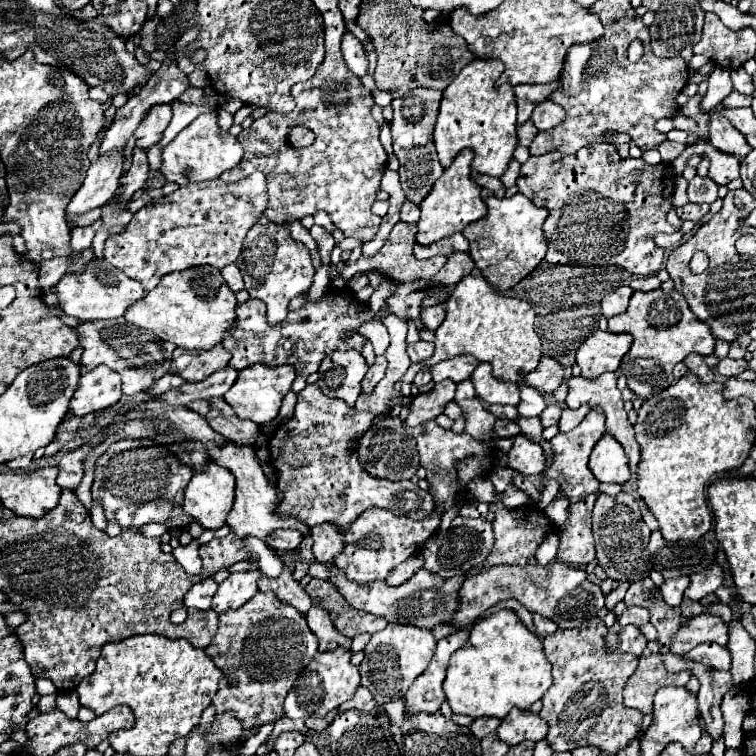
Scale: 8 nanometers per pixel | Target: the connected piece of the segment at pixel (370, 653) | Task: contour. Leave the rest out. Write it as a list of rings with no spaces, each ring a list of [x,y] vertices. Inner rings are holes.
[[[388,624],[384,630],[372,634],[370,642],[364,648],[364,660],[360,664],[362,686],[368,688],[378,704],[402,698],[410,684],[424,672],[428,662],[432,660],[436,648],[436,638],[430,630],[418,626],[404,624]]]

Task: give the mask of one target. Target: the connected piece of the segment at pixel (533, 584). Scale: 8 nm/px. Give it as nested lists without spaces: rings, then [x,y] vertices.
[[[550,562],[546,566],[542,564],[526,564],[526,566],[510,566],[510,564],[498,564],[490,566],[476,576],[468,576],[460,588],[460,608],[456,616],[450,620],[456,628],[464,628],[474,622],[482,612],[486,612],[490,606],[498,604],[500,600],[516,598],[524,608],[530,612],[538,612],[552,622],[558,624],[558,628],[576,628],[586,620],[596,618],[598,610],[604,606],[604,592],[598,584],[592,584],[584,570],[562,564],[562,562]]]

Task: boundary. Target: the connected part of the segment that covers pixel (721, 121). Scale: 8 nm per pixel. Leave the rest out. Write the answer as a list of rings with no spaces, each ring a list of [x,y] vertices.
[[[710,110],[708,130],[710,130],[712,146],[726,152],[726,154],[734,154],[742,160],[752,150],[748,146],[746,138],[736,128],[732,128],[732,124],[718,110]]]

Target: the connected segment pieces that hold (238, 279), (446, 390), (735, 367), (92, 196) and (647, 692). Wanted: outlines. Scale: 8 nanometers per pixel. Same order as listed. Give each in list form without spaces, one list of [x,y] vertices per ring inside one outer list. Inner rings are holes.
[[[230,264],[230,266],[222,268],[222,276],[224,276],[224,280],[226,280],[228,288],[232,288],[232,290],[234,290],[234,294],[236,294],[236,300],[238,300],[238,302],[248,300],[248,292],[244,290],[242,274],[240,274],[240,270],[238,270],[238,266],[236,266],[236,264]]]
[[[444,380],[444,382],[438,382],[430,392],[418,394],[412,400],[412,408],[406,418],[406,426],[418,426],[428,420],[434,420],[438,414],[444,412],[446,402],[454,398],[454,390],[456,390],[456,384]]]
[[[724,358],[724,360],[720,360],[718,366],[716,366],[716,370],[718,370],[722,376],[726,376],[726,378],[738,376],[738,374],[744,372],[746,368],[748,368],[748,366],[746,366],[746,360],[744,360],[744,358],[738,358],[738,360]]]
[[[122,148],[108,156],[100,156],[88,168],[80,190],[72,196],[72,200],[66,208],[66,218],[70,222],[70,228],[74,228],[72,226],[74,218],[98,208],[98,206],[104,206],[114,196],[120,174],[122,174]]]
[[[648,642],[644,652],[640,654],[638,668],[634,670],[632,678],[628,678],[624,686],[624,706],[636,708],[642,714],[652,712],[652,698],[660,686],[686,686],[690,672],[670,674],[662,660],[660,660],[660,646],[658,642]]]

